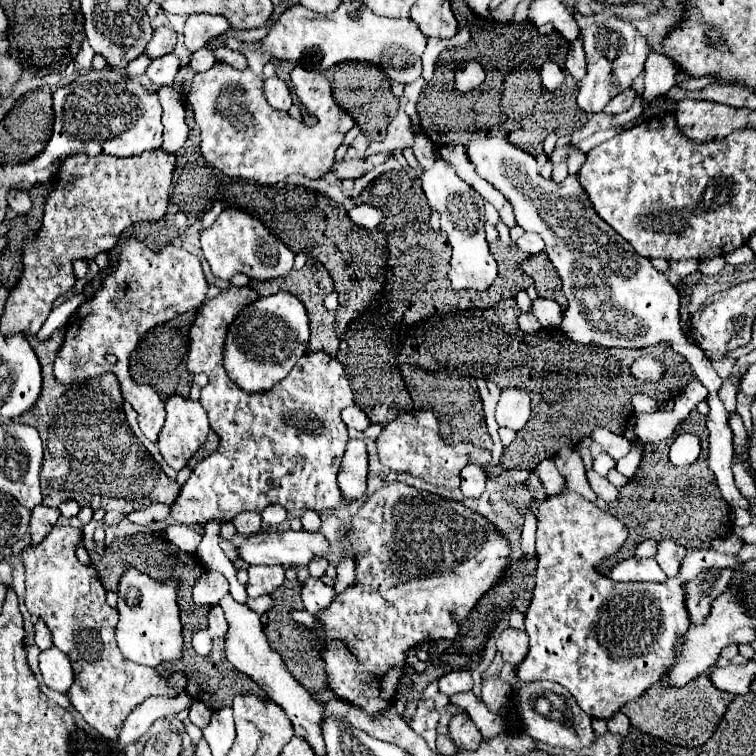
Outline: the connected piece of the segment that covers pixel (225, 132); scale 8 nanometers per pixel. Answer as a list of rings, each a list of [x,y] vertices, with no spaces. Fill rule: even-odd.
[[[217,62],[209,72],[195,74],[187,102],[193,106],[195,122],[201,128],[201,154],[225,176],[255,180],[259,184],[277,184],[291,174],[321,178],[335,160],[335,150],[355,120],[331,94],[329,80],[313,70],[295,66],[291,70],[295,94],[317,118],[317,124],[305,126],[287,112],[275,110],[263,98],[263,78],[249,68],[239,72],[229,64]]]

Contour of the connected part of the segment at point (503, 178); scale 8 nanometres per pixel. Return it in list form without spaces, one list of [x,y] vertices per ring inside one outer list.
[[[473,134],[467,142],[467,156],[475,164],[477,174],[513,204],[517,224],[523,230],[539,234],[545,242],[545,254],[561,278],[561,290],[567,299],[567,310],[559,328],[571,340],[609,348],[643,348],[667,342],[691,364],[699,382],[709,390],[709,468],[729,506],[749,510],[747,500],[733,482],[733,432],[729,428],[729,414],[717,396],[723,382],[703,351],[681,332],[681,298],[677,288],[663,272],[653,268],[649,258],[639,256],[627,240],[595,214],[577,176],[567,176],[559,184],[545,180],[535,166],[535,158],[505,138],[479,138]]]

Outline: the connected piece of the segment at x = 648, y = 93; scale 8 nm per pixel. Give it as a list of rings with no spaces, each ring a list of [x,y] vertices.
[[[651,52],[645,62],[645,92],[643,100],[653,102],[659,96],[665,96],[675,86],[675,64],[657,52]]]

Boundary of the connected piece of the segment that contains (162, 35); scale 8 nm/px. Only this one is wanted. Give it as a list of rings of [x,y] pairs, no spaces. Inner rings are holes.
[[[157,28],[151,42],[147,44],[147,54],[151,58],[159,58],[163,54],[169,54],[175,50],[177,44],[177,32],[169,28]]]

